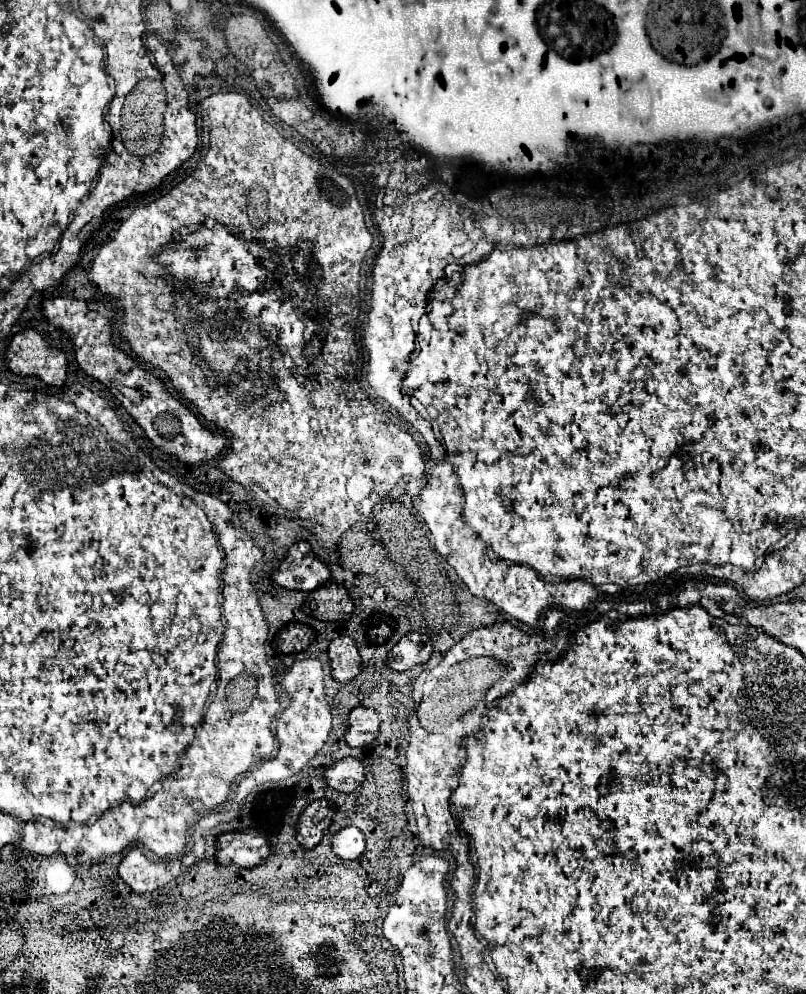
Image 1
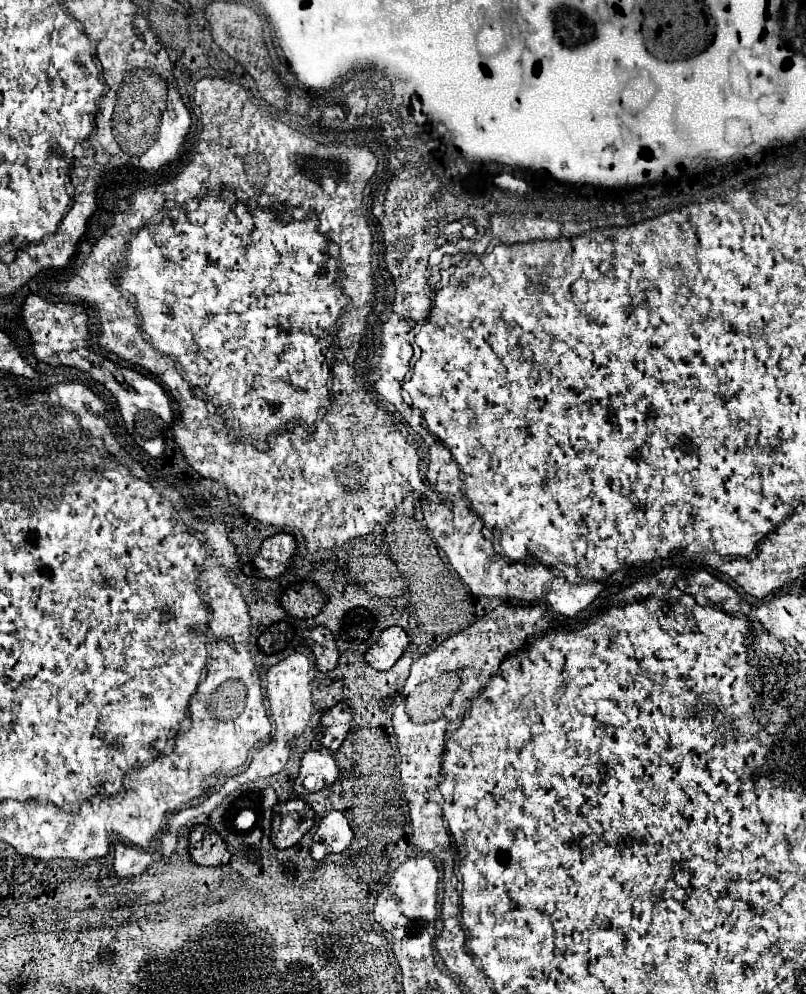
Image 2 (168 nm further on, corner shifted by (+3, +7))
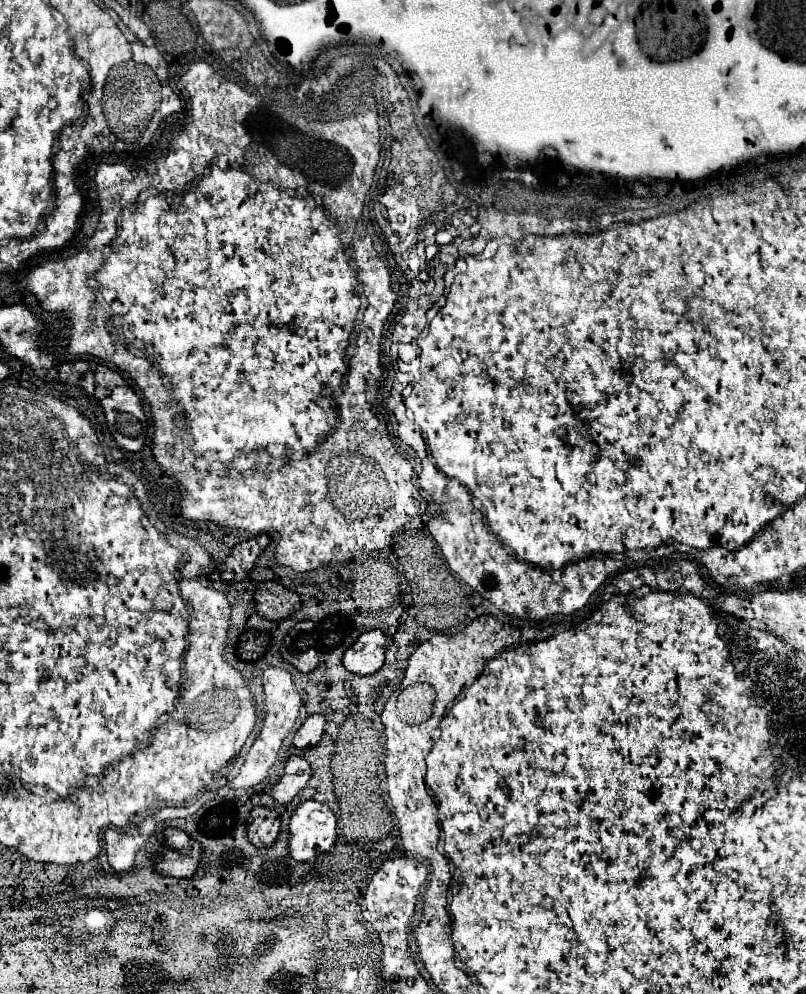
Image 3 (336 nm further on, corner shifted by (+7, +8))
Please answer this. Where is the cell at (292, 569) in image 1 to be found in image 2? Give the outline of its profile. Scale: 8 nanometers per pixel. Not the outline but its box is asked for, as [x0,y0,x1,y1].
[252,532,296,578]

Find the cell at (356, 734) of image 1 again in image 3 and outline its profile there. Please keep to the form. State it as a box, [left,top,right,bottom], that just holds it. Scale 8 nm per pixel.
[294,713,326,749]

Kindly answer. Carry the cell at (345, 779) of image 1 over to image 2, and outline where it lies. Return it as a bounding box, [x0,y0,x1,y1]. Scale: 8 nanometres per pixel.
[294,750,338,794]

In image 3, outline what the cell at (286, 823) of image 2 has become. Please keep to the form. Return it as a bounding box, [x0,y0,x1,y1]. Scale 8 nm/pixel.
[248,807,280,847]

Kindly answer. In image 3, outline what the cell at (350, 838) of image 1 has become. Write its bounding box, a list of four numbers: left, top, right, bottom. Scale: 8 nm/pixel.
[290,801,336,861]

